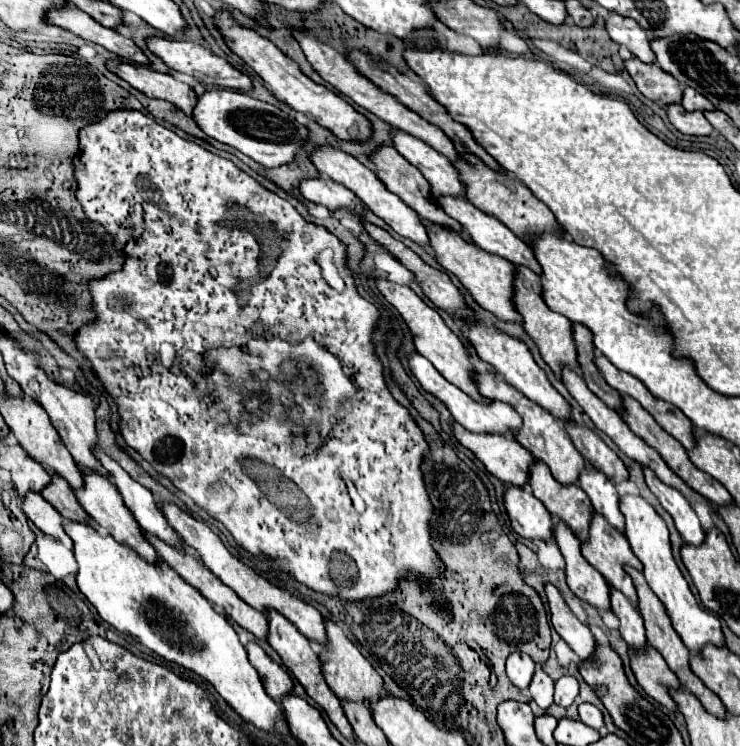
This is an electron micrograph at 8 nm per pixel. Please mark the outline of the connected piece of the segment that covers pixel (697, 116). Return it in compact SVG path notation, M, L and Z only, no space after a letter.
M672 104L672 108L668 108L668 118L674 128L686 136L710 136L714 132L702 112L684 112L680 104Z

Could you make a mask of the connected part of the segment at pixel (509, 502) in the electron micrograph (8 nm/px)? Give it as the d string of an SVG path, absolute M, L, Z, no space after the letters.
M508 484L504 490L504 506L512 528L522 538L552 540L552 516L530 490Z

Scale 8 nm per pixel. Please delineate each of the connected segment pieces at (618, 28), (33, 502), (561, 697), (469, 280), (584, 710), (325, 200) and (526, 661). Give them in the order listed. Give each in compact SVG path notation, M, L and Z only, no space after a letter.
M610 12L610 18L606 20L606 30L616 44L626 46L638 60L644 60L646 64L656 62L656 56L650 48L648 32L642 30L634 20L628 20Z
M28 492L26 496L22 496L22 510L36 524L38 530L60 540L66 548L72 548L72 540L64 534L64 528L60 528L62 516L40 494Z
M562 676L560 680L556 680L556 692L554 692L554 702L558 706L568 708L570 704L574 704L578 698L578 682L572 676Z
M422 220L422 224L428 230L430 248L432 248L434 258L448 274L454 274L462 282L462 286L470 292L474 302L478 302L484 310L492 312L494 316L498 316L504 322L520 324L520 316L516 316L512 302L508 302L508 296L512 294L512 268L508 268L508 260L504 260L496 254L490 254L472 242L466 242L458 232L446 228L446 226L440 226L434 222L424 222L424 220Z
M582 702L582 704L578 706L578 710L580 710L580 720L582 720L586 726L590 726L590 728L594 728L594 730L600 730L600 728L604 726L602 712L600 712L596 706Z
M316 176L316 178L304 178L300 180L300 194L314 204L326 206L330 210L350 210L354 214L360 214L362 204L356 204L356 196L348 192L342 184L336 184L334 180L328 180L328 176Z
M522 652L510 654L510 658L506 662L506 674L508 674L510 682L522 690L528 688L532 676L534 676L534 668L536 668L534 660Z

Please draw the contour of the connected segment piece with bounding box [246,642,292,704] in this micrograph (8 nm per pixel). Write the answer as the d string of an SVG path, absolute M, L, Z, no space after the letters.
M248 642L246 644L246 652L248 652L248 660L250 664L256 668L260 682L266 690L266 694L280 704L280 700L292 692L292 680L286 674L286 670L282 666L278 666L256 642Z

